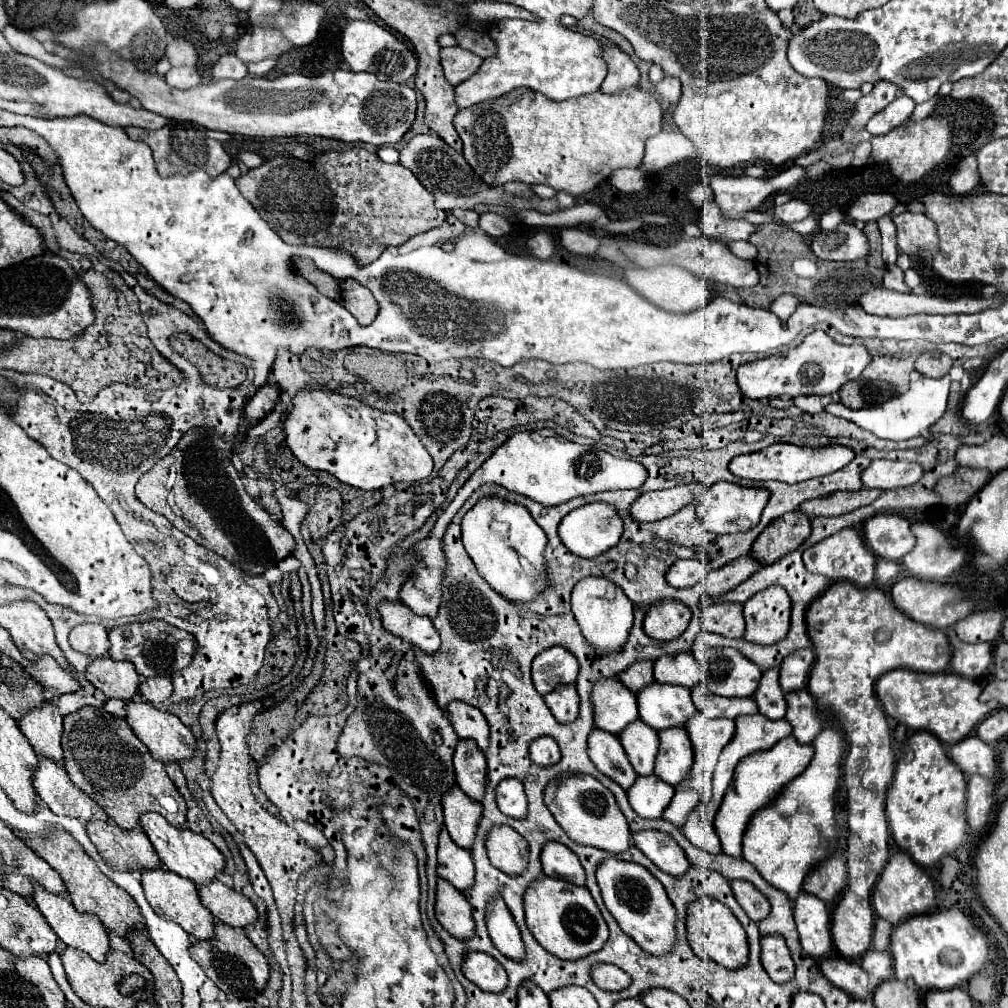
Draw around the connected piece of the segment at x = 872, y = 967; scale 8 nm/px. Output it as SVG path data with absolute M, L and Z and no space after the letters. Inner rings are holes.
M871 948L861 956L861 966L875 982L885 982L893 978L893 962L889 952L877 952Z

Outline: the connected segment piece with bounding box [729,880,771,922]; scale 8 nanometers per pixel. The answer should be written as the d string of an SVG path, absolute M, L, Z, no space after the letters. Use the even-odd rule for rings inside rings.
M729 880L733 896L741 904L741 908L747 912L747 916L755 922L761 922L769 914L769 900L747 880Z

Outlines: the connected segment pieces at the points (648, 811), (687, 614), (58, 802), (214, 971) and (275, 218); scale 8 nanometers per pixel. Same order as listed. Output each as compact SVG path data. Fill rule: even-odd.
M637 776L633 786L627 790L633 810L643 818L661 818L663 810L669 806L675 788L669 786L659 776Z
M661 600L647 608L643 630L659 640L673 640L685 632L691 620L691 610L679 600Z
M41 758L35 772L35 790L39 798L59 816L73 816L83 820L109 820L105 810L81 792L67 776L65 768Z
M217 924L213 940L201 940L191 946L193 960L205 970L205 974L227 994L227 998L255 1000L263 994L269 980L269 960L253 946L243 930Z
M365 148L321 152L313 160L277 156L235 182L285 242L345 248L357 256L359 264L377 260L387 246L401 246L415 234L441 226L447 218L409 168L385 164Z

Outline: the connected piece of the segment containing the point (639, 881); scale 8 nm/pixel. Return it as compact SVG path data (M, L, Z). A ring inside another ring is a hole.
M605 858L597 866L597 884L601 888L601 896L605 896L607 910L625 934L629 934L649 954L661 956L669 952L675 940L675 908L667 898L663 884L647 868L635 862Z

